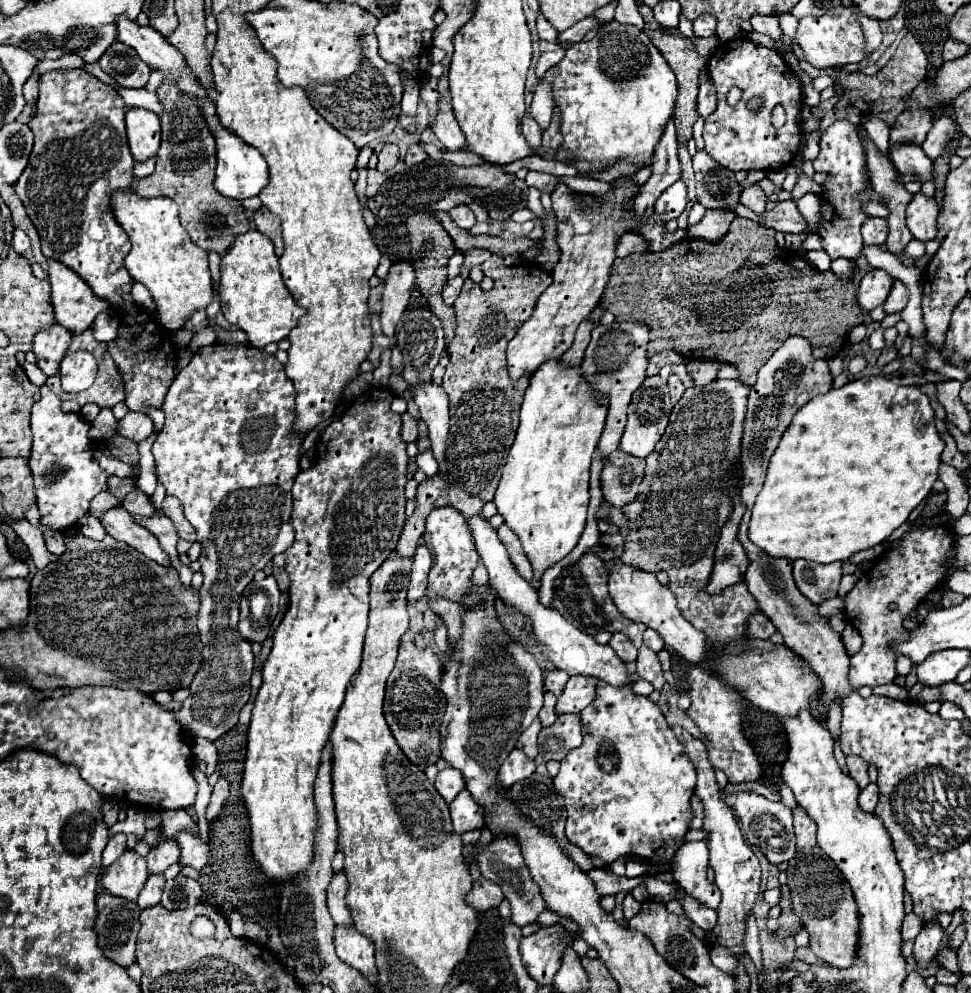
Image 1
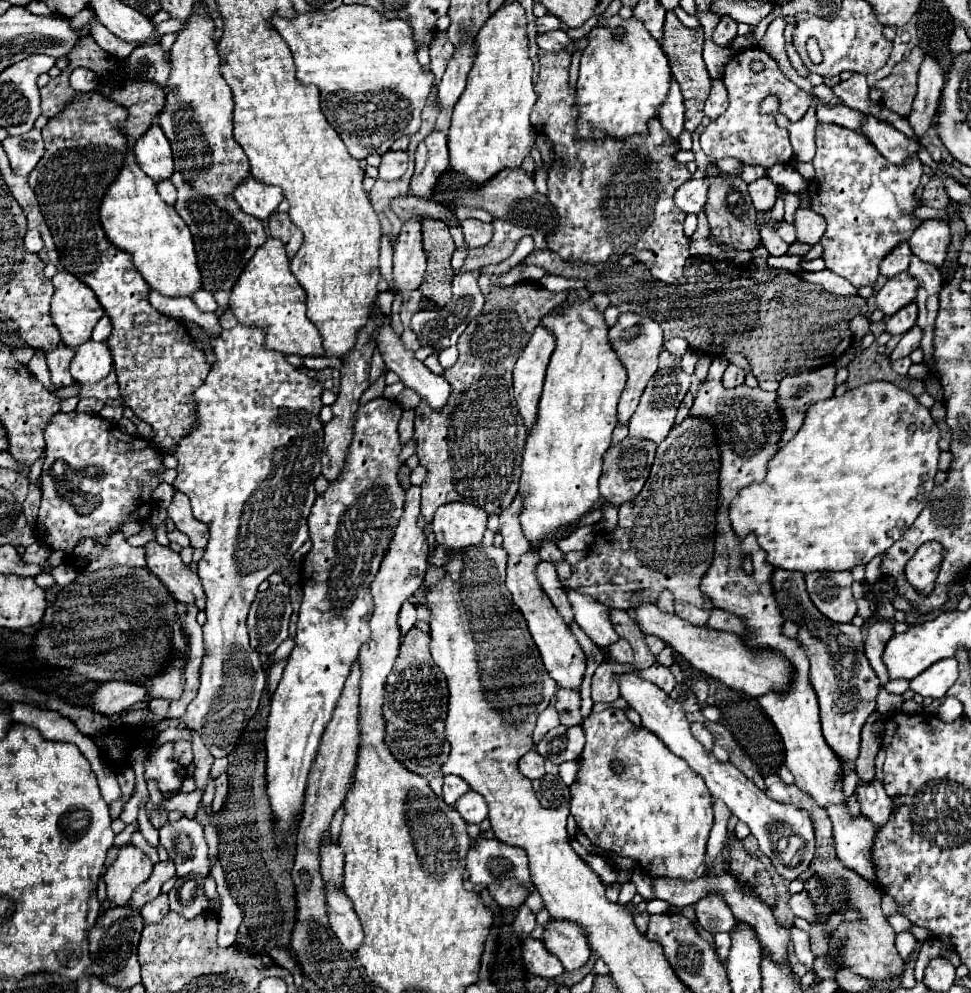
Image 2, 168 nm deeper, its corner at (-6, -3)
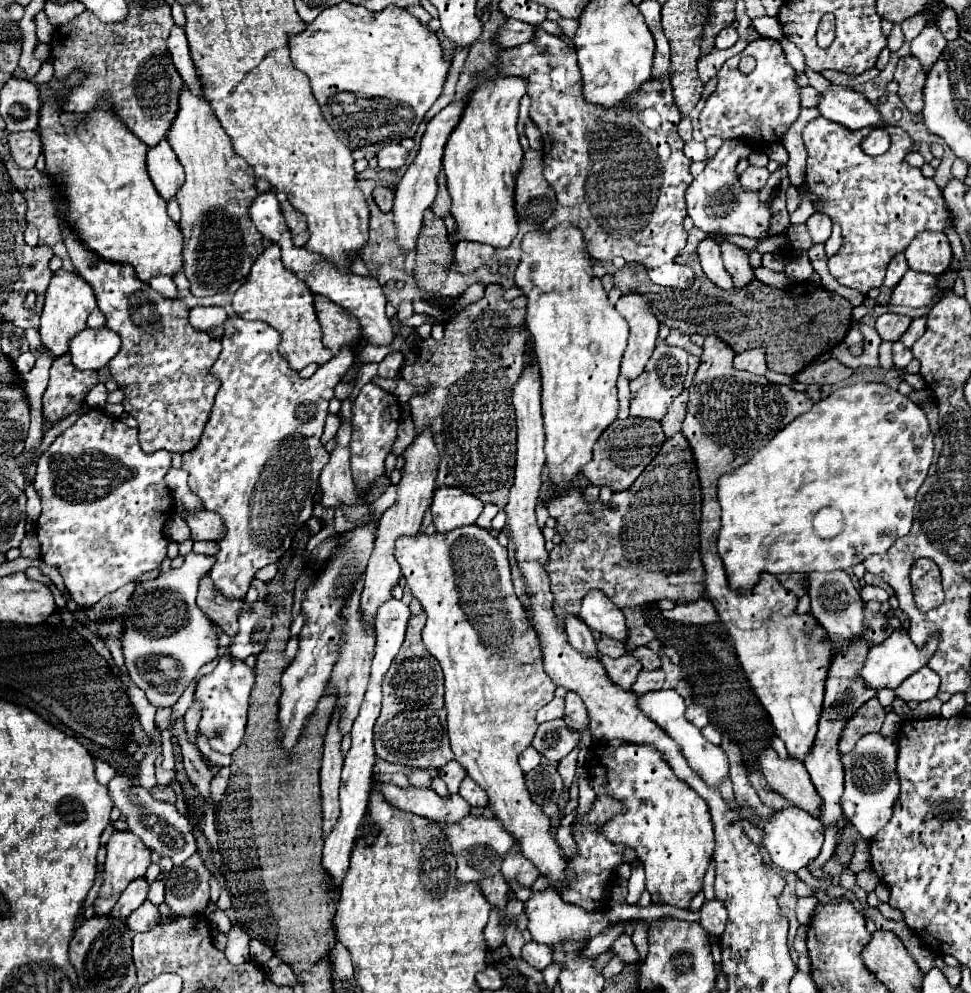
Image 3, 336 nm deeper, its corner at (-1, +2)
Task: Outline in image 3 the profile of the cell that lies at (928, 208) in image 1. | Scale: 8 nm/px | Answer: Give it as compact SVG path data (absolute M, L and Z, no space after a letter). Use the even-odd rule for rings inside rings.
M920 232L904 250L908 266L916 272L942 274L952 258L952 248L942 232Z

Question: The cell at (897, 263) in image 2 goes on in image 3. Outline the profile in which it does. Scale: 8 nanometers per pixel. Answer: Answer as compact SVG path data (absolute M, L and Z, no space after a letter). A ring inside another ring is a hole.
M896 254L890 264L888 264L888 270L886 270L886 278L884 278L884 286L888 288L894 288L898 284L898 280L904 276L904 272L908 270L908 262L904 258L904 254Z

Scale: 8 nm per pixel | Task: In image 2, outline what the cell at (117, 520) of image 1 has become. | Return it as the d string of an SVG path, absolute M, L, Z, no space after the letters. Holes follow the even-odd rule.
M151 541L145 545L149 569L163 581L167 591L179 603L193 603L199 611L205 609L205 591L199 575L191 571L179 557L179 553L169 547Z

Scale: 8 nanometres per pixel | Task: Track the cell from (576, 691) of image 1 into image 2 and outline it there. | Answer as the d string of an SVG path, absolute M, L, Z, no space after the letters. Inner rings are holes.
M605 661L597 667L591 683L591 697L593 701L615 701L619 699L619 683L617 677L631 673L633 665L621 665L621 663L611 663Z

